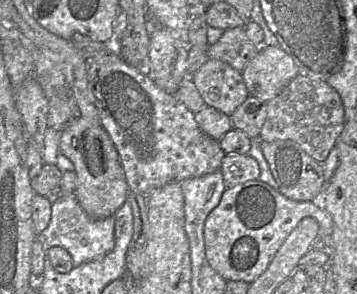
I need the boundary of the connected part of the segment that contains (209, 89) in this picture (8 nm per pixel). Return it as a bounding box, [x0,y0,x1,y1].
[189,58,249,116]

